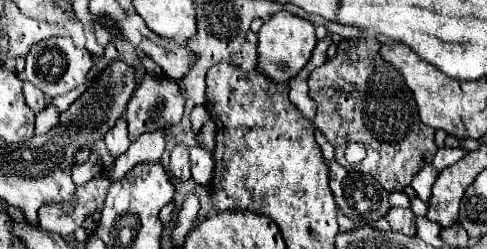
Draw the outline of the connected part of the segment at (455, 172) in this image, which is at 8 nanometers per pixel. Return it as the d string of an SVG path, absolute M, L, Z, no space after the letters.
M452 164L444 168L434 186L432 186L432 198L428 202L428 218L432 222L438 222L442 228L450 228L458 222L458 204L460 198L470 184L470 178L466 172L470 166L468 164Z

